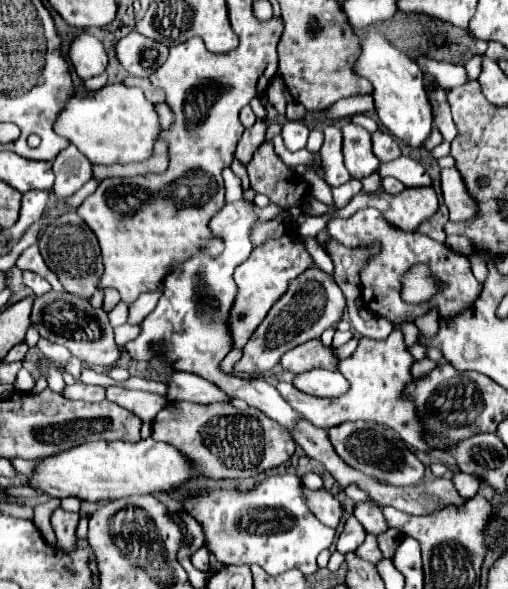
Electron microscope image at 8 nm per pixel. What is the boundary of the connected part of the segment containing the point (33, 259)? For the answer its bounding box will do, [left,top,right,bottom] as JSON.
[16,245,64,291]

